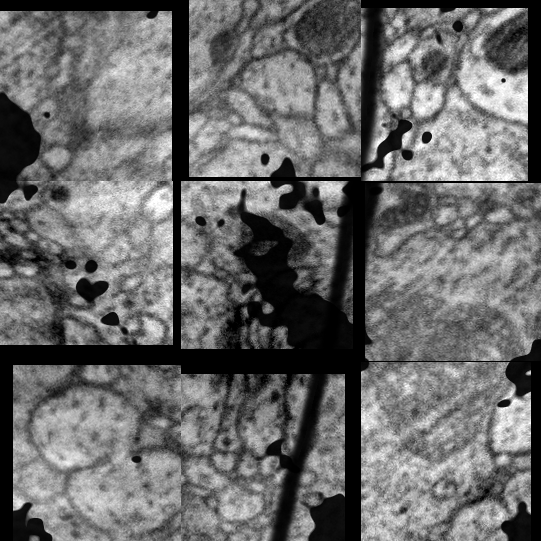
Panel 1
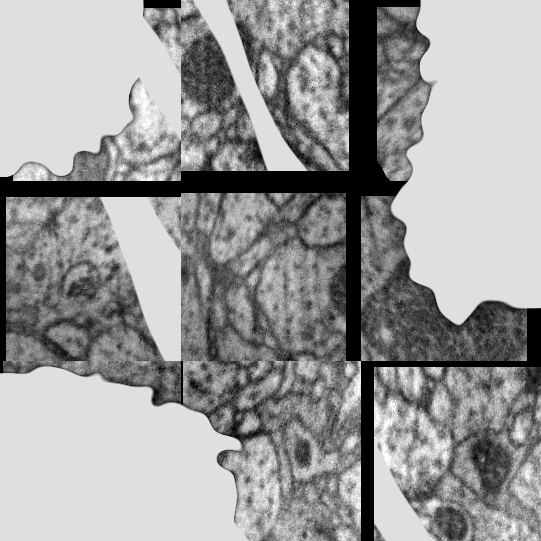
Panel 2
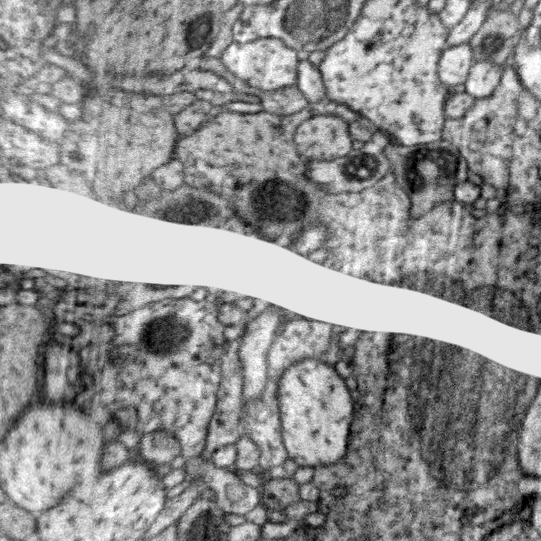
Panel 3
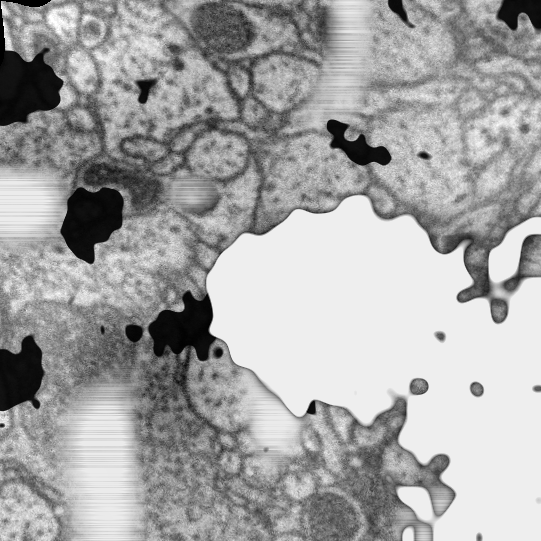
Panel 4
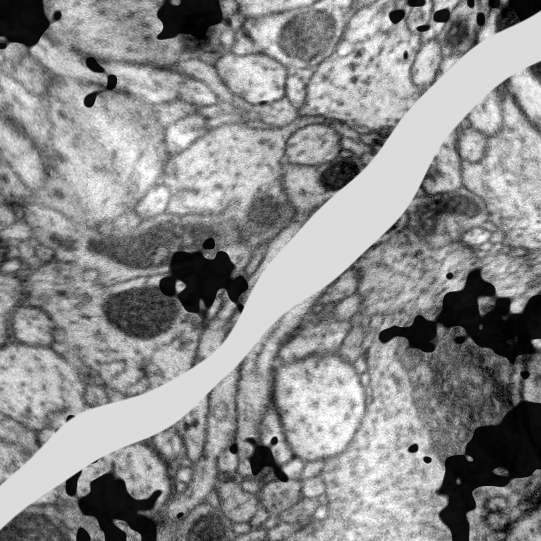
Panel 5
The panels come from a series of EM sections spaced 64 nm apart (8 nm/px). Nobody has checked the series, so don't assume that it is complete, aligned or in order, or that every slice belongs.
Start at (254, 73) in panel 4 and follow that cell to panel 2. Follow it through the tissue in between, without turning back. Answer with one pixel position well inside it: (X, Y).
(241, 214)

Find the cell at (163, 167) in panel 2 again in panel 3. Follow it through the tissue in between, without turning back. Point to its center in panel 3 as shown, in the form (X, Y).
(310, 83)

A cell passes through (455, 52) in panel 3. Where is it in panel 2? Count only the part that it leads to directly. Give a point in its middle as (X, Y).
(410, 378)

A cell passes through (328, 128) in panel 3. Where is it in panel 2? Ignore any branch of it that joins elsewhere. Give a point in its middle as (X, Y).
(327, 222)

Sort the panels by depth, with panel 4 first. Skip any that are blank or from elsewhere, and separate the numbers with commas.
4, 5, 3, 1, 2

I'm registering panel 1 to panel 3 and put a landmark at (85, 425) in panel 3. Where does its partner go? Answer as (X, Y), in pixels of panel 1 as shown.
(124, 402)

